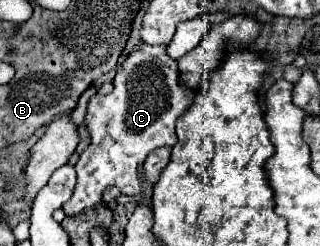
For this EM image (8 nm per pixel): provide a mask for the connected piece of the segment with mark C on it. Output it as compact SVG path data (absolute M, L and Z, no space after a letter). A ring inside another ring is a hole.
M139 43L135 51L127 55L113 85L113 93L93 95L89 101L85 123L91 133L91 145L81 153L75 165L77 185L73 197L63 205L63 211L69 217L79 215L89 207L97 207L101 203L103 189L109 185L119 187L125 195L137 195L141 189L137 169L151 151L175 145L175 123L201 91L181 85L177 61L165 53L163 45L147 43Z

